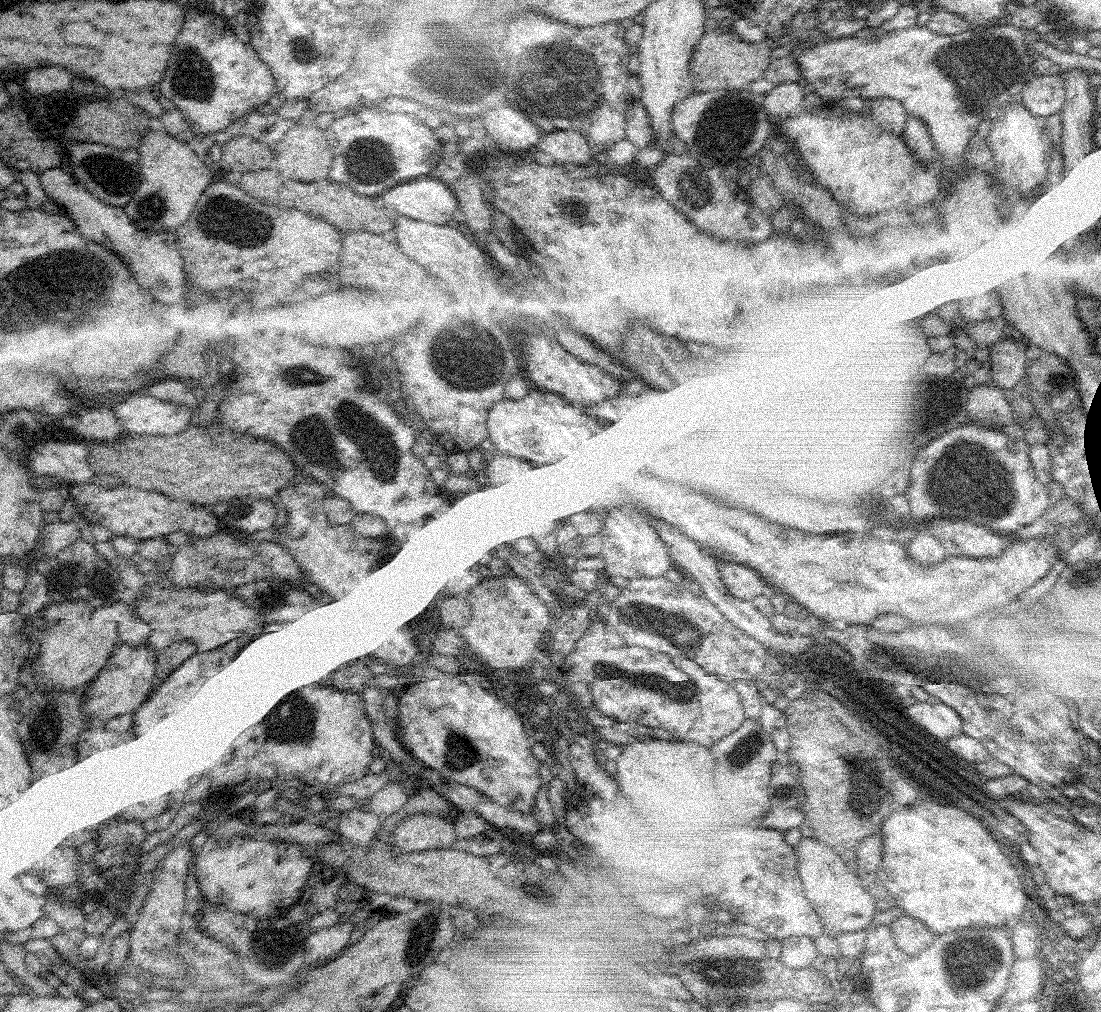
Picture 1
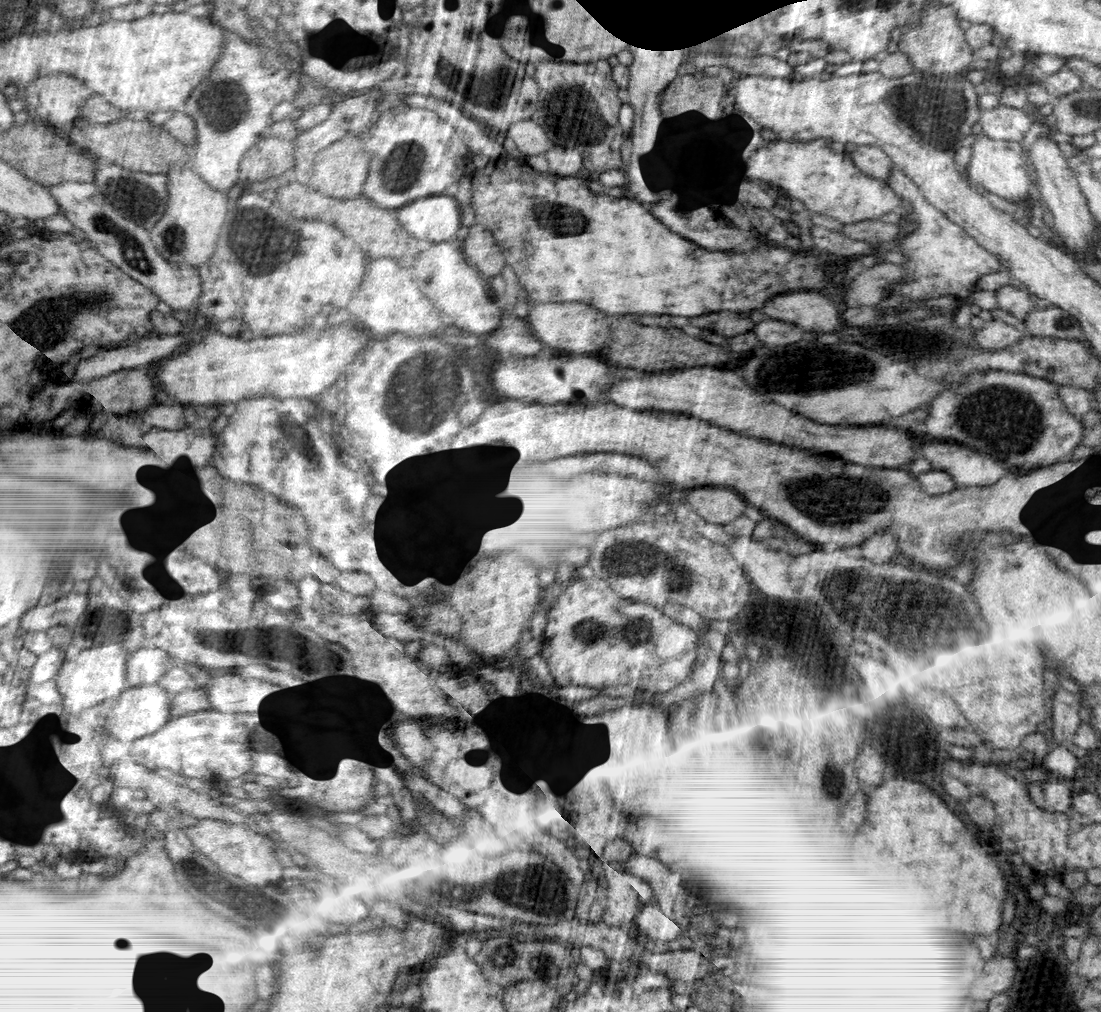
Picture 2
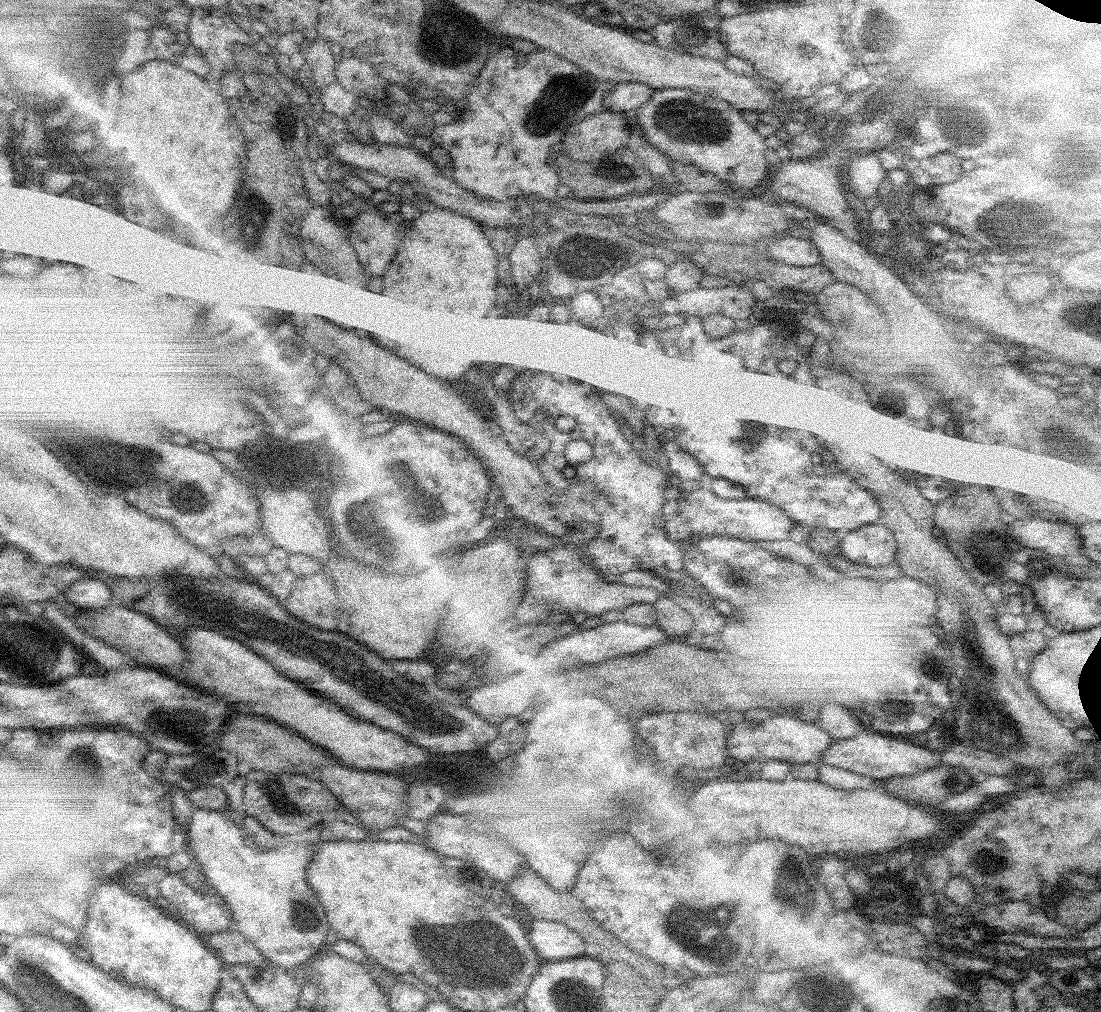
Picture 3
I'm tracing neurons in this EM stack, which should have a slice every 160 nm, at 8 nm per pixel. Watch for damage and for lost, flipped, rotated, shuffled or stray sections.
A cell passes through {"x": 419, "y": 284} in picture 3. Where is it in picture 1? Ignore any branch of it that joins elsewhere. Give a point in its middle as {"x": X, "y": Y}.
{"x": 669, "y": 779}

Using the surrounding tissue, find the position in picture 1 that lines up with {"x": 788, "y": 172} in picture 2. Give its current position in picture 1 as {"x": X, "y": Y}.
{"x": 813, "y": 142}

